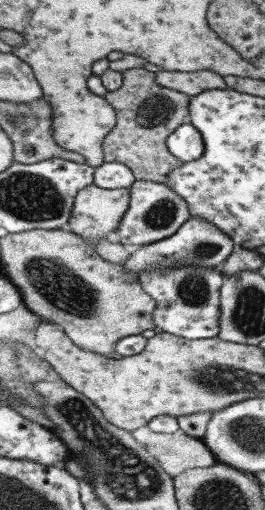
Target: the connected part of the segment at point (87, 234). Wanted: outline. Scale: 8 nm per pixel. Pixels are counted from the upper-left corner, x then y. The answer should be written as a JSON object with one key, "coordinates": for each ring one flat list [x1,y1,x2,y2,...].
{"coordinates":[[89,184,77,192,66,227,95,248,99,238,115,232,129,201,129,189,106,190]]}

